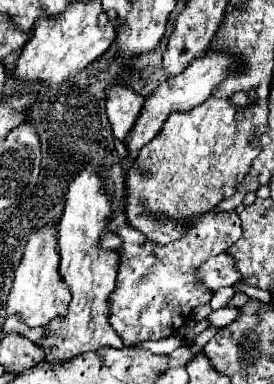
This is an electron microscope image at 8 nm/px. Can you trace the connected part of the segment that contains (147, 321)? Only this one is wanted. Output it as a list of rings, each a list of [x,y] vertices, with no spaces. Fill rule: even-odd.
[[[234,210],[212,212],[212,214],[208,214],[208,218],[194,220],[194,226],[190,226],[190,230],[180,240],[170,242],[166,246],[156,246],[156,244],[148,242],[144,238],[144,234],[140,234],[138,230],[134,230],[130,226],[116,228],[114,232],[124,242],[122,250],[120,250],[120,268],[118,268],[118,274],[122,274],[122,276],[118,278],[116,290],[112,292],[112,298],[108,300],[108,306],[110,306],[108,322],[116,330],[116,334],[124,340],[124,346],[134,346],[136,342],[142,342],[142,340],[166,338],[166,336],[174,334],[184,324],[184,320],[190,316],[190,312],[196,306],[208,304],[212,298],[212,292],[208,288],[204,288],[202,284],[198,284],[196,272],[208,258],[226,252],[242,236],[240,218]]]

